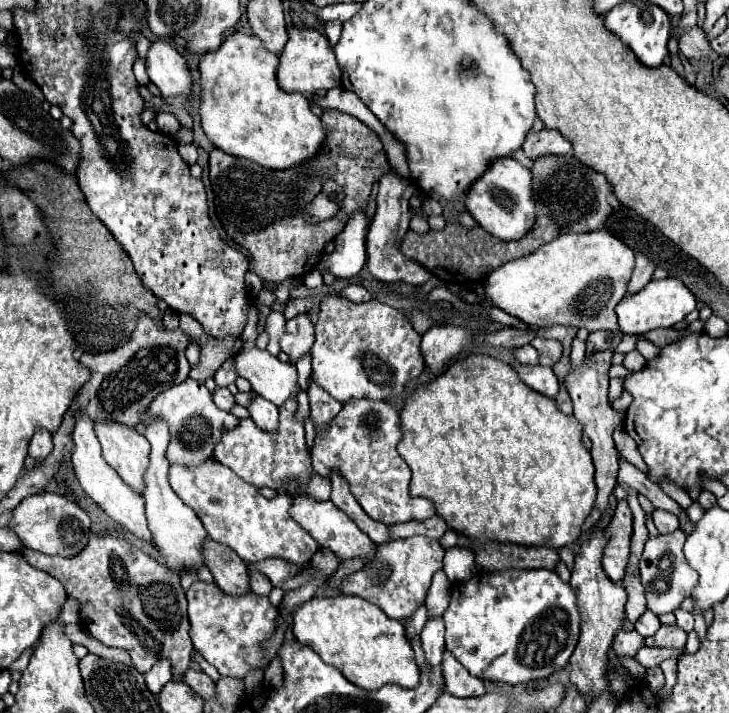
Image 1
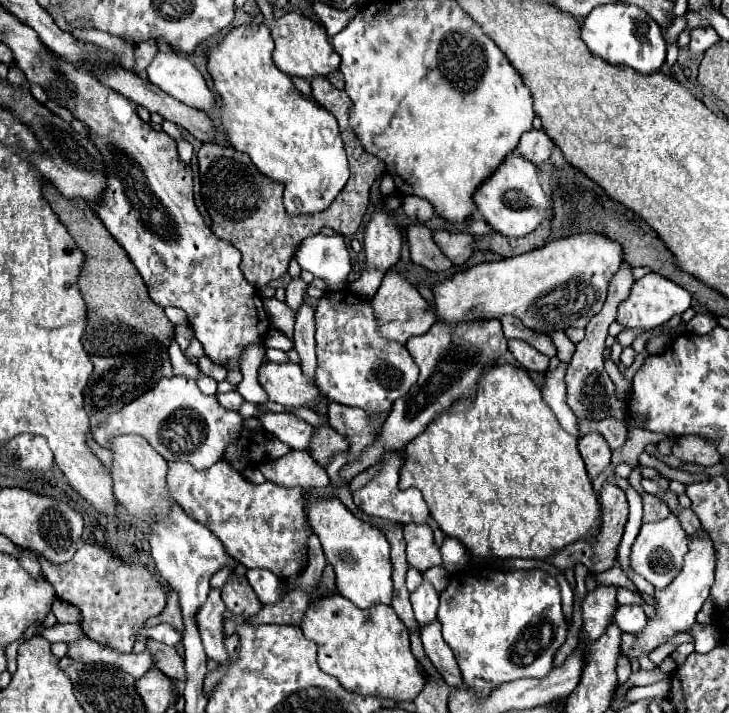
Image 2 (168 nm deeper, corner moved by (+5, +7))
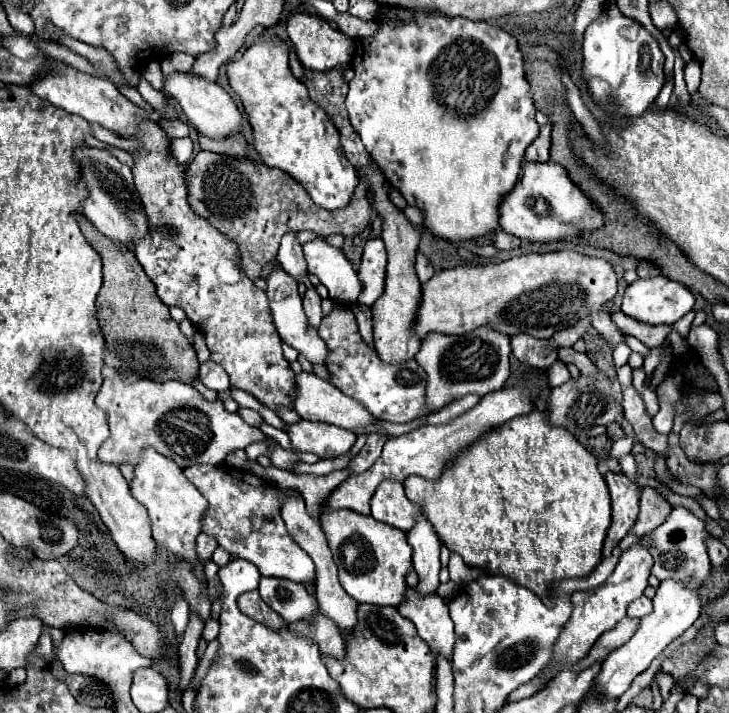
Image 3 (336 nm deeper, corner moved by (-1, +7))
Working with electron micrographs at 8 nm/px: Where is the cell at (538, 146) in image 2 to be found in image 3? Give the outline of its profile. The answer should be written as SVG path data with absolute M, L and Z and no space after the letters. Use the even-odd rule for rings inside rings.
M547 122L545 126L541 126L541 132L535 138L535 142L527 148L525 160L527 162L549 162L549 148L551 148L551 124Z

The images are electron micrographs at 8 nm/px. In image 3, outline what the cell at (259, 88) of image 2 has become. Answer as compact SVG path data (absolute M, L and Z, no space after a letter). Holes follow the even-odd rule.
M261 36L261 42L253 44L241 60L229 62L227 66L227 76L229 76L229 86L239 94L243 108L249 116L249 122L253 126L253 136L255 136L255 150L259 152L263 164L271 168L285 170L287 174L293 174L297 182L301 182L313 202L325 210L339 210L345 208L353 196L355 186L359 184L357 172L353 164L343 156L341 144L339 144L339 132L335 124L329 120L325 110L315 106L309 100L307 88L301 80L297 80L291 74L291 68L287 64L287 44L281 40L265 40Z

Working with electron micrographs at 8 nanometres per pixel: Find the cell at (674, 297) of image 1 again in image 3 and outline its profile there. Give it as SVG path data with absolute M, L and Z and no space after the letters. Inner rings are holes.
M653 276L647 280L635 280L633 284L627 286L625 296L623 296L623 304L621 310L639 320L639 322L647 322L647 324L673 324L677 322L681 316L685 316L695 304L695 296L691 294L689 288L685 288L679 282L673 282L665 276Z

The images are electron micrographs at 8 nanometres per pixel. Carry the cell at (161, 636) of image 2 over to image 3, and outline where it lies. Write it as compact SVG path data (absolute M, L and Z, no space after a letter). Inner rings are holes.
M179 592L179 594L177 594L177 600L175 600L175 604L173 604L173 610L171 610L171 620L173 620L175 632L177 632L179 636L185 632L187 618L189 618L189 602L185 600L183 592Z

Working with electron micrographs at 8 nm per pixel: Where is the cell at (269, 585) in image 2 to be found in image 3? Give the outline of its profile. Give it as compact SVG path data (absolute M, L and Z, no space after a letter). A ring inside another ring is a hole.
M261 578L259 594L285 622L309 622L317 614L315 598L301 584L283 578Z

